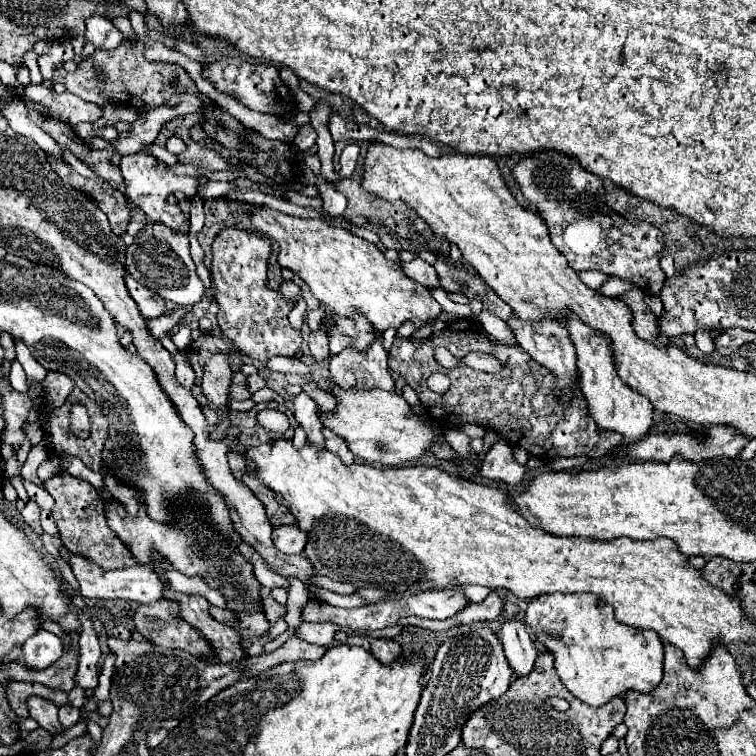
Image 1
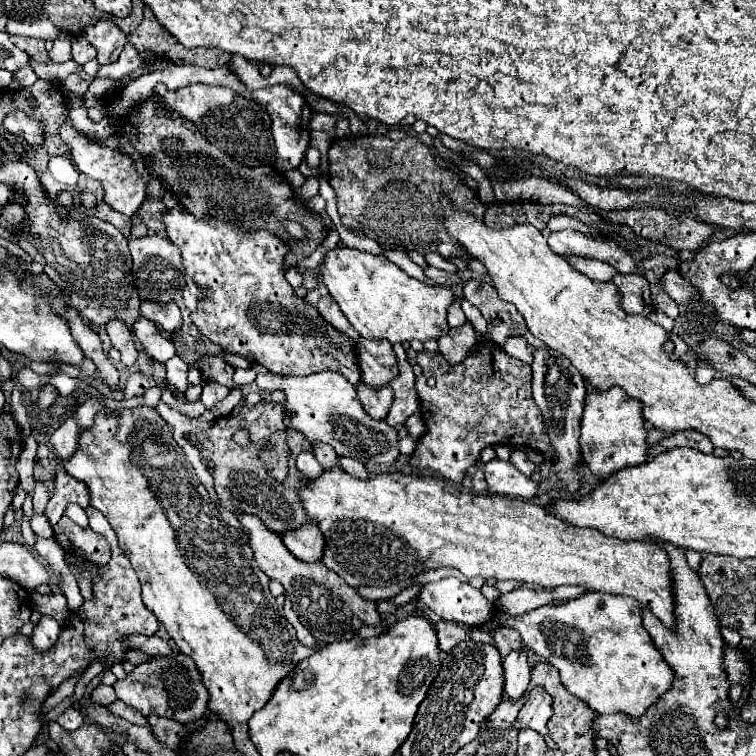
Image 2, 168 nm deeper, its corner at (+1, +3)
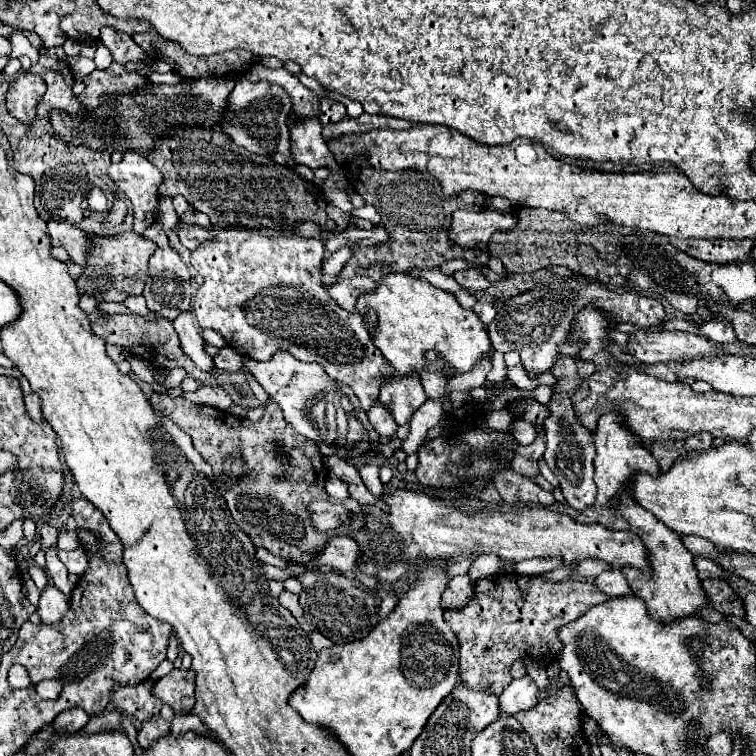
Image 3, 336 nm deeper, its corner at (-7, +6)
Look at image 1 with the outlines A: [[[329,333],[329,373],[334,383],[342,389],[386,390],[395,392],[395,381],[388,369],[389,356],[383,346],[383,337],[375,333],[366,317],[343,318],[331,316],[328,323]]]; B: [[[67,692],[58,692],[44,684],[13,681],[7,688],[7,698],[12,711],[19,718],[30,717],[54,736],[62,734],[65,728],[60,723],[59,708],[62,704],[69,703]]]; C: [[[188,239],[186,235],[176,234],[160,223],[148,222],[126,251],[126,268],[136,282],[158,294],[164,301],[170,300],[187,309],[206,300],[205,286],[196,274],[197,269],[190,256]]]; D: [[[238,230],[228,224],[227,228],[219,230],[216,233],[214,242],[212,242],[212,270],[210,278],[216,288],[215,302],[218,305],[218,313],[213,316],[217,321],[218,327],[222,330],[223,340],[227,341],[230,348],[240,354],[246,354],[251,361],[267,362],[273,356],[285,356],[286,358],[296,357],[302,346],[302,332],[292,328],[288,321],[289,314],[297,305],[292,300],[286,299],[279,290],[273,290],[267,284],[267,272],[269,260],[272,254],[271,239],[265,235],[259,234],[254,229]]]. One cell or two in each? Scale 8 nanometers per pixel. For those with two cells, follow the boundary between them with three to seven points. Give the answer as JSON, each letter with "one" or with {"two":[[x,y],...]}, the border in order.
{"A":{"two":[[378,334],[370,347],[364,352],[345,348],[331,356]]},"B":{"two":[[51,702],[48,699],[32,695],[26,701],[29,716]]},"C":"one","D":"one"}

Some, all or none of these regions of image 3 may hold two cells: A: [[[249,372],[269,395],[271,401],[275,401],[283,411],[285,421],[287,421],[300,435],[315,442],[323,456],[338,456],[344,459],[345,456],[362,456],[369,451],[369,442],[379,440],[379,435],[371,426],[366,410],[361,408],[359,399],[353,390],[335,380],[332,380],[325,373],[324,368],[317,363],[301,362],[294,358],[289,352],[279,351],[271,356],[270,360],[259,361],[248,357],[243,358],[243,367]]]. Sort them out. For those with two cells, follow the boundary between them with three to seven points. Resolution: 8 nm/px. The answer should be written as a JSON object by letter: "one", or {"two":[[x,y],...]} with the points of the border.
{"A":"one"}

